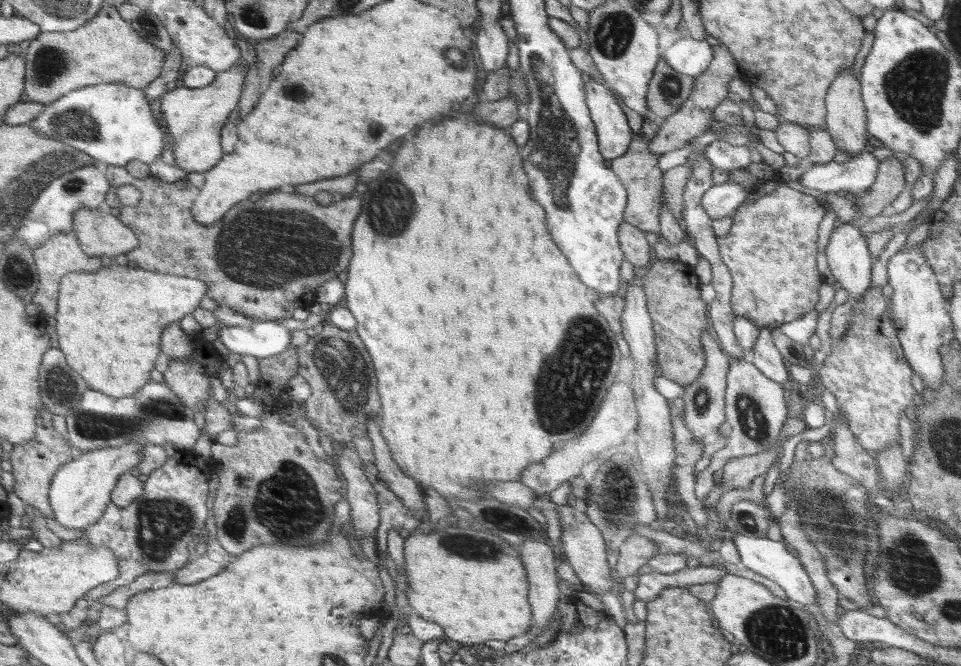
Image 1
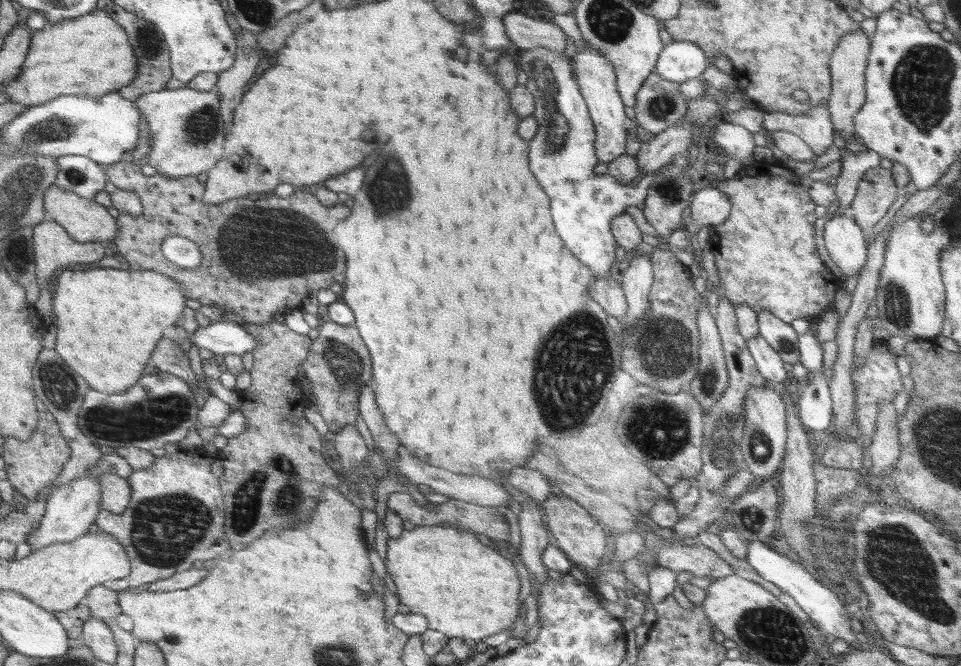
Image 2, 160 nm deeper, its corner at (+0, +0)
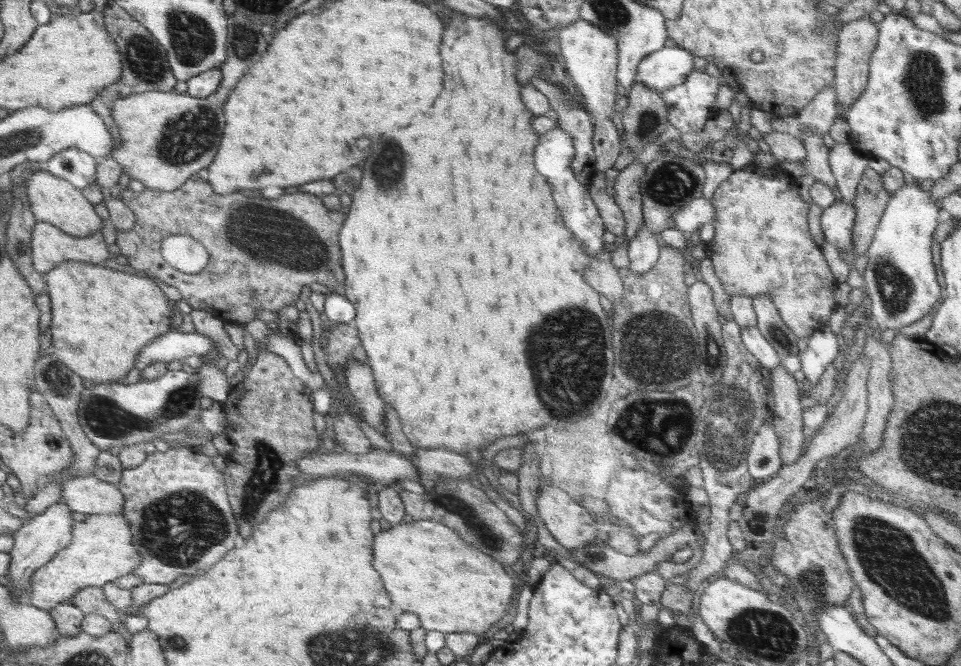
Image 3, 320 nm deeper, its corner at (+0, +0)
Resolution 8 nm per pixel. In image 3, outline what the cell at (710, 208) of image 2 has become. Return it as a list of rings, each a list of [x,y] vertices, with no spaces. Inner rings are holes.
[[[702,196],[683,207],[673,219],[674,227],[685,234],[691,234],[702,224],[713,222],[715,218],[714,204]]]

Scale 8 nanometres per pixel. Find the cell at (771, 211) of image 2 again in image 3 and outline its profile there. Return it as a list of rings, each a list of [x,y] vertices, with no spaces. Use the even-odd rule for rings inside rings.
[[[744,168],[734,171],[720,184],[711,199],[716,209],[715,235],[707,245],[707,257],[731,297],[744,295],[754,298],[757,294],[767,294],[785,325],[798,339],[807,340],[814,331],[827,328],[830,314],[838,306],[833,294],[839,283],[830,271],[821,247],[812,239],[808,229],[809,205],[798,193],[798,186],[798,181],[792,176],[770,178]]]

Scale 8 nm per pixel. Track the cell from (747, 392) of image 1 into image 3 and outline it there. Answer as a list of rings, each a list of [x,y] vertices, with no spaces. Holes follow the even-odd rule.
[[[773,423],[763,424],[754,435],[747,451],[747,471],[756,481],[762,482],[774,476],[783,465],[779,453],[780,441]]]

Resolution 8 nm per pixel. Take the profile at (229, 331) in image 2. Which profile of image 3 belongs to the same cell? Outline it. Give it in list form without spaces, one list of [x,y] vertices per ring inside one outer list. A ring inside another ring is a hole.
[[[176,328],[168,334],[162,334],[153,342],[150,342],[136,360],[138,370],[146,368],[153,362],[172,362],[173,360],[186,359],[192,355],[206,355],[216,351],[216,343],[211,338],[200,334],[182,333]]]

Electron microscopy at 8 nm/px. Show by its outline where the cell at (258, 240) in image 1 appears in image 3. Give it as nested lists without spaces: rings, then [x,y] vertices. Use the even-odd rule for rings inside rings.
[[[196,174],[190,177],[189,180],[180,188],[173,190],[172,192],[168,190],[145,188],[144,191],[138,193],[132,191],[132,189],[128,187],[127,190],[120,192],[118,197],[136,217],[136,222],[132,227],[132,230],[128,230],[127,232],[124,230],[117,230],[117,239],[115,241],[115,244],[120,248],[120,254],[127,258],[128,266],[131,266],[134,270],[138,270],[138,272],[142,272],[142,274],[146,274],[146,276],[150,276],[150,278],[155,276],[162,280],[162,282],[176,287],[178,292],[182,295],[181,300],[187,302],[193,309],[208,310],[208,312],[210,312],[212,308],[216,308],[216,310],[219,310],[225,315],[225,320],[232,320],[244,324],[248,322],[248,320],[255,319],[255,314],[258,309],[277,312],[282,310],[282,308],[286,308],[288,304],[292,304],[292,302],[298,298],[298,294],[300,294],[300,286],[304,286],[304,284],[314,284],[314,282],[318,282],[318,284],[326,284],[326,286],[336,284],[336,290],[338,290],[338,284],[344,284],[344,270],[342,270],[342,268],[344,268],[344,262],[342,262],[342,260],[344,259],[342,258],[341,248],[338,248],[338,230],[340,230],[344,224],[344,212],[330,212],[330,210],[326,210],[326,206],[322,206],[322,202],[320,202],[319,195],[286,193],[281,195],[279,198],[276,198],[276,200],[266,200],[266,198],[248,198],[248,196],[244,196],[242,192],[224,194],[224,196],[222,196],[222,194],[215,193],[215,190],[208,181],[204,181],[204,179],[201,179],[200,176]],[[172,234],[188,234],[193,236],[198,242],[201,242],[206,247],[210,258],[207,265],[200,272],[178,272],[177,269],[170,266],[164,260],[164,257],[161,256],[161,242],[167,236]]]

